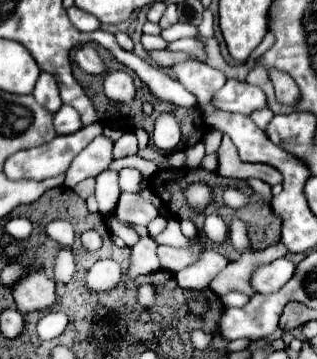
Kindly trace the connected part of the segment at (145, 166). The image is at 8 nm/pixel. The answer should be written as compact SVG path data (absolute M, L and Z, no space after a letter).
M129 156L118 160L113 160L109 165L108 170L120 171L122 168L132 167L138 169L143 178L151 177L157 170L156 163L144 160L139 156Z

